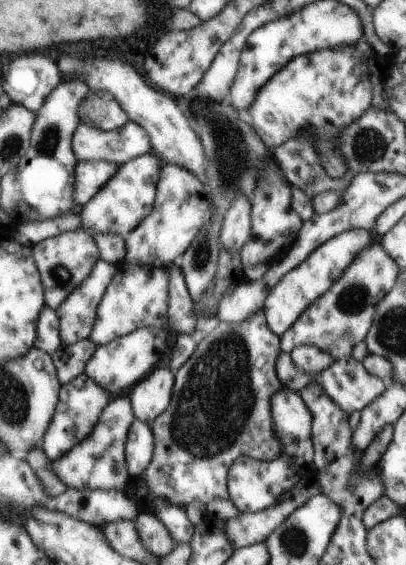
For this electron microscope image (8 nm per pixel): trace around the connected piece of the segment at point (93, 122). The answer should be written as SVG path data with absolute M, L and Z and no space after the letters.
M107 91L89 92L89 96L84 98L80 109L79 118L81 123L98 128L100 131L109 131L129 122L127 113L120 107Z

